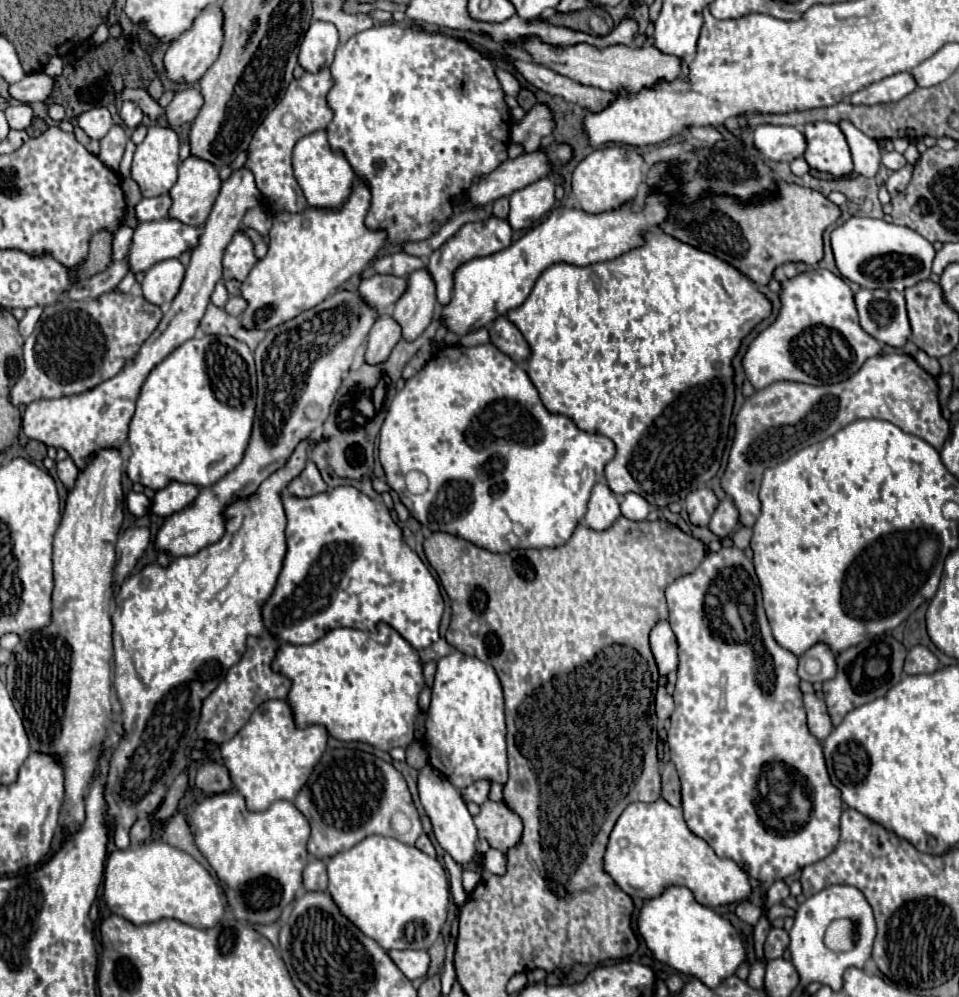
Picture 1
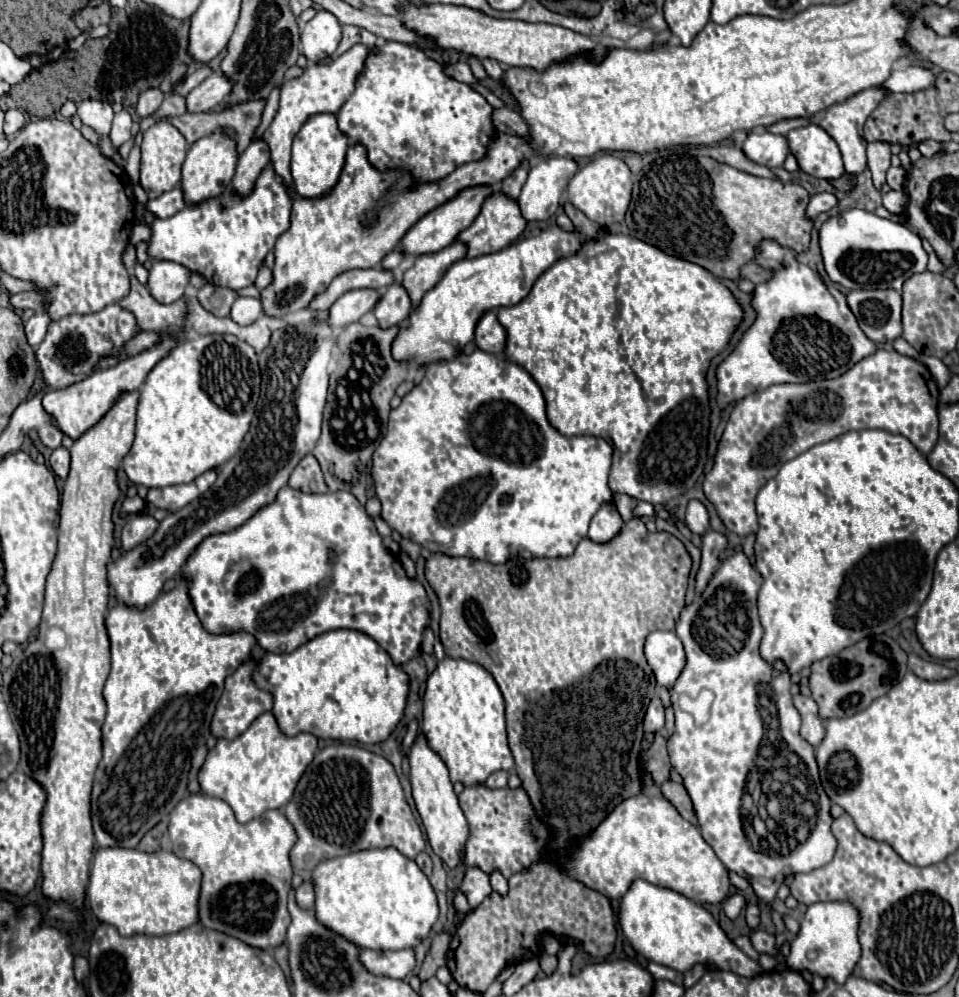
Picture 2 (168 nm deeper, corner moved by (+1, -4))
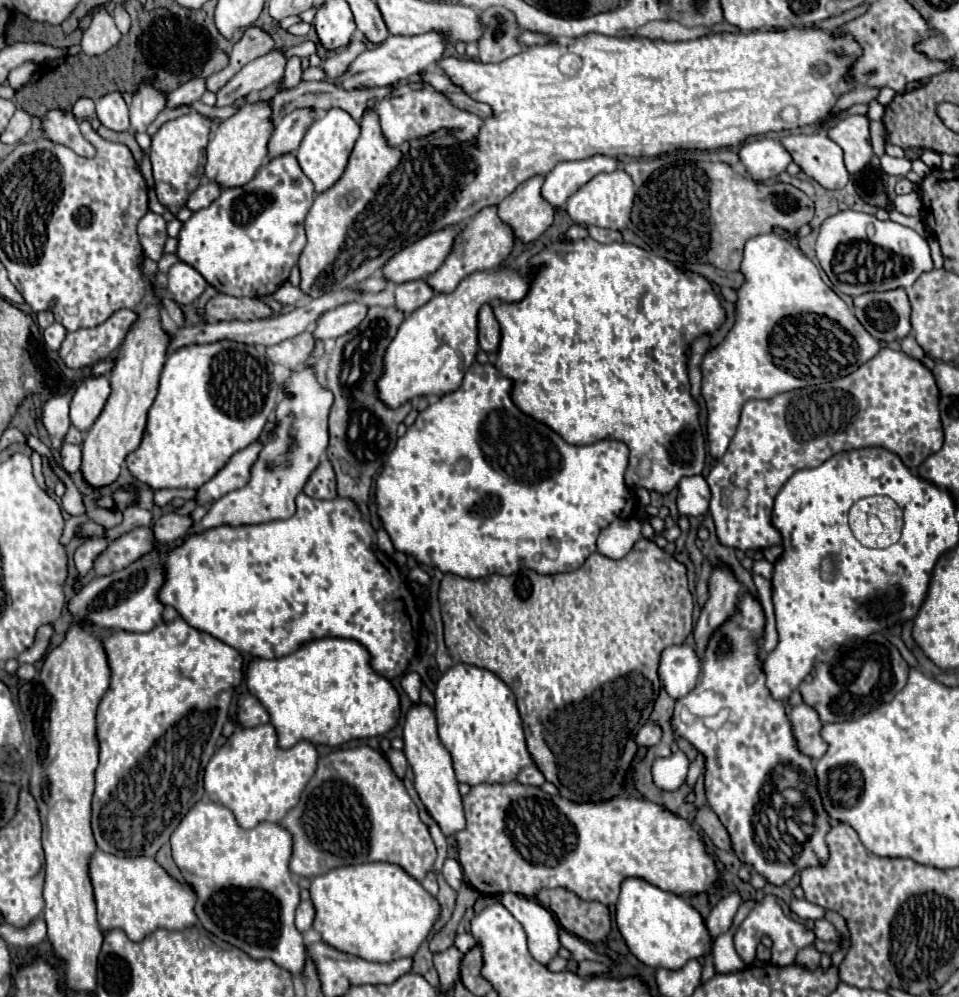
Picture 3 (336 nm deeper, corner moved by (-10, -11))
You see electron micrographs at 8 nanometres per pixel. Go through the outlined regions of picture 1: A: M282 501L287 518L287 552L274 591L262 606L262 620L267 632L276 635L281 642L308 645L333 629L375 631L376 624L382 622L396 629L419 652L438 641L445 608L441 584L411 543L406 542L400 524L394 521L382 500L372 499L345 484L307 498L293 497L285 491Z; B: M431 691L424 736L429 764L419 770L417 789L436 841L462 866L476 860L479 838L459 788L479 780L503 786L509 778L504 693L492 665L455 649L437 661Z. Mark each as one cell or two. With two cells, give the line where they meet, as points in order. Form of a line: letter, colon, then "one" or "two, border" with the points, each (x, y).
A: one
B: two, border (429, 764), (444, 776), (458, 788)

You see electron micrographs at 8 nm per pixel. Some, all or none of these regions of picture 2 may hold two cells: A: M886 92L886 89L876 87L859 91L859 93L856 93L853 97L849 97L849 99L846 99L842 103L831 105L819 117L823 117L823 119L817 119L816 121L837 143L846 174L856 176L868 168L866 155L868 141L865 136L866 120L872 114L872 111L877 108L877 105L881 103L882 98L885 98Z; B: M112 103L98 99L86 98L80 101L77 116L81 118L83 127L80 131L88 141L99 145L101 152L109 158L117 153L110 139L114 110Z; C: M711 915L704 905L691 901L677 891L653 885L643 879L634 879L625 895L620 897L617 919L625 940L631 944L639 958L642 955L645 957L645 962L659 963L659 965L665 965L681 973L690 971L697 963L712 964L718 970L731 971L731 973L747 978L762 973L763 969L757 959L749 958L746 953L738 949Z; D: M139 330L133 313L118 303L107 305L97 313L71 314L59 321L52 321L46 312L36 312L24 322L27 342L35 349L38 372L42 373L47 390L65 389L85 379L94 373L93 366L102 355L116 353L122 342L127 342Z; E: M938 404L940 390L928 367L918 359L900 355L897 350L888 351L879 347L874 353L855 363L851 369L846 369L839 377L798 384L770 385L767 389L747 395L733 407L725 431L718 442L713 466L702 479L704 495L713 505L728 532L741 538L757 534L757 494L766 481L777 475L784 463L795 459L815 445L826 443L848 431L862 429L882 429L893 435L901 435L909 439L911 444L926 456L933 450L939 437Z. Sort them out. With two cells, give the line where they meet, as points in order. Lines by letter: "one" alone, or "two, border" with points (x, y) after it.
A: one
B: two, border (84, 125), (91, 126), (99, 134), (109, 134)
C: one
D: two, border (51, 320), (47, 325), (42, 341), (35, 349)
E: one

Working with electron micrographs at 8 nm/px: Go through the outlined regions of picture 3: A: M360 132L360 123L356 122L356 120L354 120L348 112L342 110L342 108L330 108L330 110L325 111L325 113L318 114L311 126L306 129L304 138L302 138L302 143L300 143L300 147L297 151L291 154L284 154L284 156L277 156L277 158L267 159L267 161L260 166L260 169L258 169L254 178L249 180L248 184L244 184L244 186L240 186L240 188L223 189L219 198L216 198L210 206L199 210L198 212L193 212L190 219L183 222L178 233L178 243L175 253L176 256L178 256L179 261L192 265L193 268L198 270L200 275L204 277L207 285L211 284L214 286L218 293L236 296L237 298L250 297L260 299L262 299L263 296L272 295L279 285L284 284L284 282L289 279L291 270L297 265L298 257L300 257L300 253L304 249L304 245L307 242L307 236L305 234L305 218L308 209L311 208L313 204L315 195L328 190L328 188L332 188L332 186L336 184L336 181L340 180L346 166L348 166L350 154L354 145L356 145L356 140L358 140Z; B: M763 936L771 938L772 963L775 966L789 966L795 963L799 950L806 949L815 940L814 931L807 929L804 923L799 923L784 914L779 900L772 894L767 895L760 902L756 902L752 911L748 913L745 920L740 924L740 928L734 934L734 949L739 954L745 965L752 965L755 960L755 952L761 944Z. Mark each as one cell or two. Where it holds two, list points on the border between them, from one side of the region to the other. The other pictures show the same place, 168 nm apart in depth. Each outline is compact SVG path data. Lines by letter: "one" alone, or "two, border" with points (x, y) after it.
A: two, border (294, 152), (299, 167), (313, 185), (316, 193)
B: one

